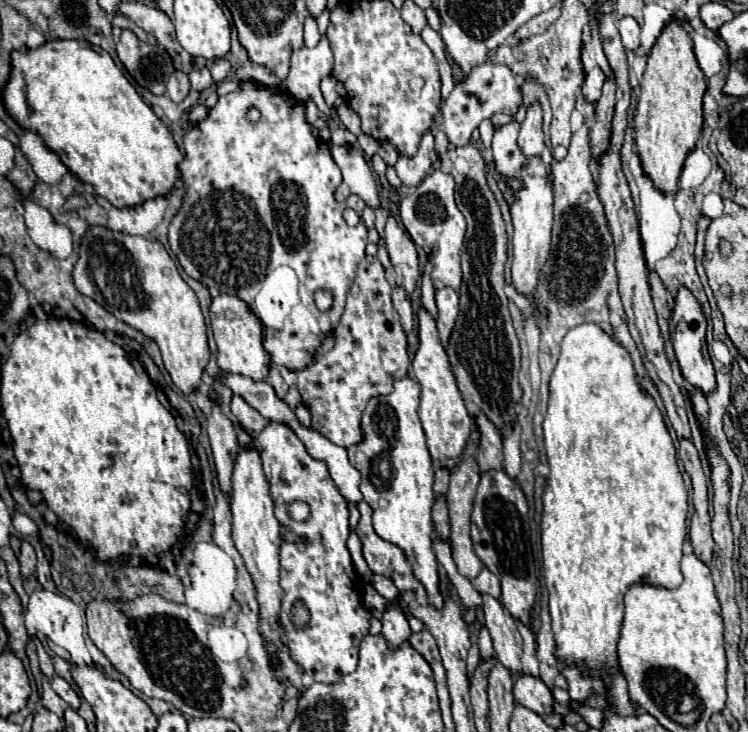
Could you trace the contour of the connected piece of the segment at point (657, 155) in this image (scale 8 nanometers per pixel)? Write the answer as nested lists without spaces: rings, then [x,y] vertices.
[[[671,19],[647,55],[647,67],[641,81],[641,95],[635,111],[635,141],[645,173],[663,193],[677,193],[677,177],[685,153],[693,149],[703,129],[701,99],[707,91],[705,75],[693,53],[693,39],[685,23]]]

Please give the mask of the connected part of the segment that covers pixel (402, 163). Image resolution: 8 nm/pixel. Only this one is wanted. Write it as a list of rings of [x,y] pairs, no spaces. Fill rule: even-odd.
[[[429,133],[421,139],[419,153],[415,157],[411,157],[411,159],[399,157],[395,171],[397,171],[403,185],[415,187],[417,183],[421,183],[427,177],[427,173],[431,171],[431,159],[429,159],[431,151],[433,151],[433,133]]]

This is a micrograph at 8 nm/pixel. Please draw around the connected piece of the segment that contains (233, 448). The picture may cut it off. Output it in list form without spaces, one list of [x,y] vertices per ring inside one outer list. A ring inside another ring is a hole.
[[[213,405],[213,413],[207,415],[207,421],[209,421],[207,431],[213,447],[213,459],[217,465],[219,487],[225,495],[231,495],[231,475],[233,475],[235,457],[239,453],[235,425],[227,415],[223,415],[221,405]]]

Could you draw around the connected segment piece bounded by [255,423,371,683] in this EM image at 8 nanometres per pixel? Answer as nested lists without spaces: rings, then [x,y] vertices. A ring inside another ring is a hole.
[[[271,423],[265,427],[257,439],[259,455],[263,461],[263,471],[269,483],[269,493],[275,503],[275,515],[283,527],[281,531],[281,587],[285,591],[285,599],[281,605],[281,625],[285,625],[285,643],[293,655],[293,659],[319,683],[337,683],[343,675],[353,673],[357,669],[357,653],[361,639],[369,633],[369,611],[363,607],[361,591],[357,583],[357,575],[353,571],[353,561],[347,549],[349,539],[349,509],[345,497],[339,493],[337,485],[329,477],[329,471],[321,461],[313,461],[309,453],[305,453],[305,445],[301,445],[299,437],[283,423]],[[295,499],[303,499],[311,507],[311,517],[305,523],[297,523],[287,515],[289,503]]]

